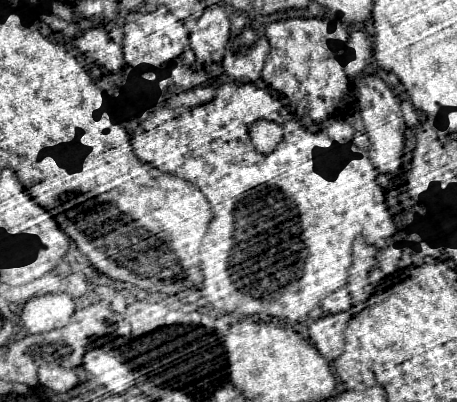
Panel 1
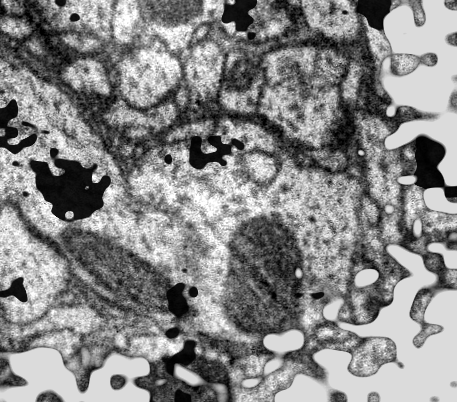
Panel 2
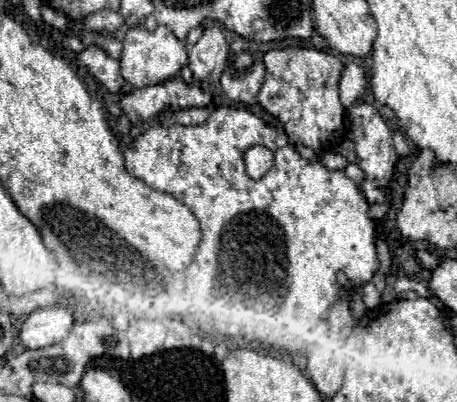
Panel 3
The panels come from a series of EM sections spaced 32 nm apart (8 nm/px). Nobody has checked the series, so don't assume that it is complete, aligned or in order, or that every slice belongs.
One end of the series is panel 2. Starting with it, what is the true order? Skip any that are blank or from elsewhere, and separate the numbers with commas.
2, 1, 3

